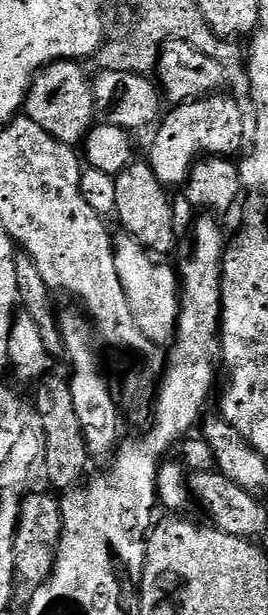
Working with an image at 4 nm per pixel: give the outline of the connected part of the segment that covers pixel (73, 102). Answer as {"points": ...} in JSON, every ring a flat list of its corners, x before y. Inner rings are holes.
{"points":[[78,60,50,62,35,74,26,90,25,117,30,118,32,124,40,124,48,136,66,146,77,147,85,143,86,134,96,124,94,84,91,75,86,75,82,66,85,65]]}

